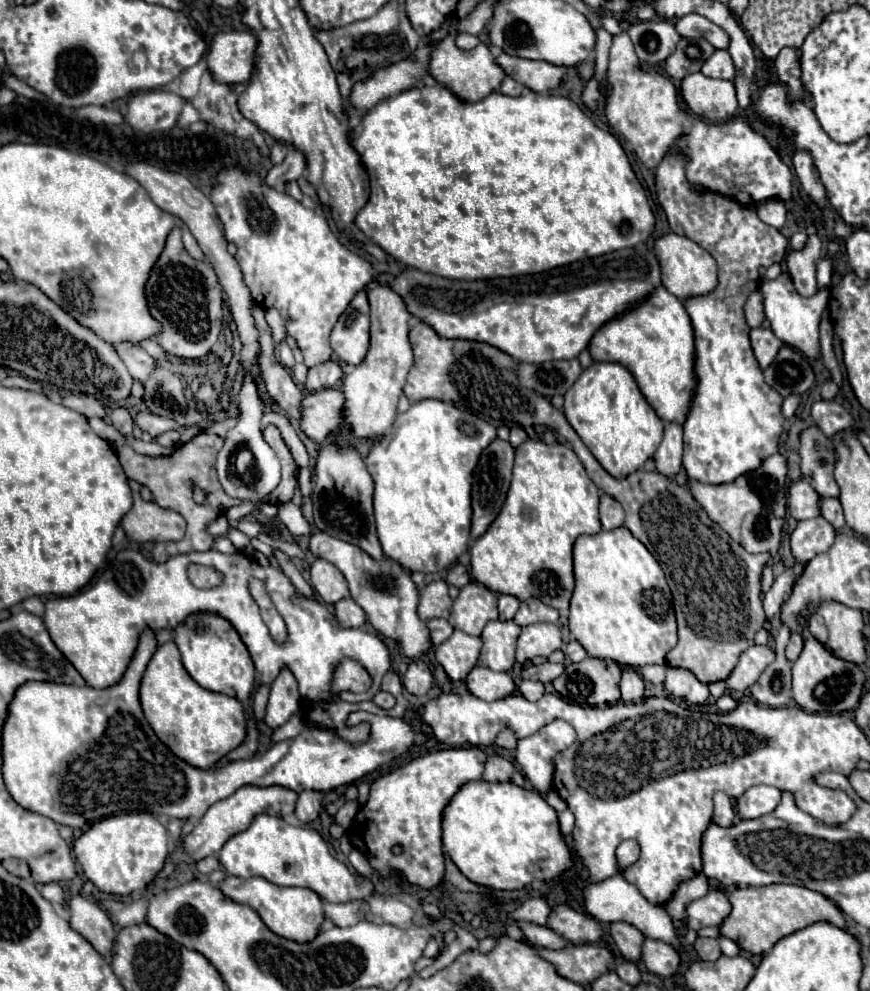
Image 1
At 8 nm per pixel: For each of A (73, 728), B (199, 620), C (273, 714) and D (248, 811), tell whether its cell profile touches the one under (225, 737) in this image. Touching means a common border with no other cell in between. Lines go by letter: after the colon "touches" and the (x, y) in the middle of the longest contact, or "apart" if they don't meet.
A: touches (153, 729)
B: touches (195, 680)
C: apart
D: apart

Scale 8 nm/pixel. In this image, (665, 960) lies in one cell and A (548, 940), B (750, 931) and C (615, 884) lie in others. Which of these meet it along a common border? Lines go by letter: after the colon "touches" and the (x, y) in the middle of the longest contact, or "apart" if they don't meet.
A: apart
B: apart
C: touches (654, 938)

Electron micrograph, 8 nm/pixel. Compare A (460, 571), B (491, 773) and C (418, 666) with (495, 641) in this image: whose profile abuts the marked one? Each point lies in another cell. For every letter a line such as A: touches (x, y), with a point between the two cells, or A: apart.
A: apart
B: apart
C: apart

